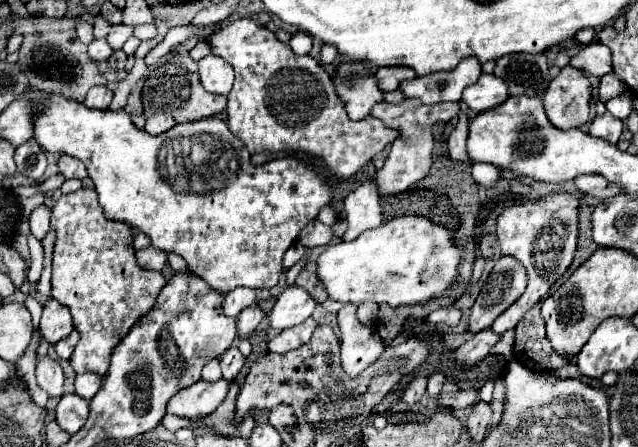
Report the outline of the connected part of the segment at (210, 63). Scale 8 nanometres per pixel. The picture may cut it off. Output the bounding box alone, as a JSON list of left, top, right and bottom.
[198,56,234,94]

